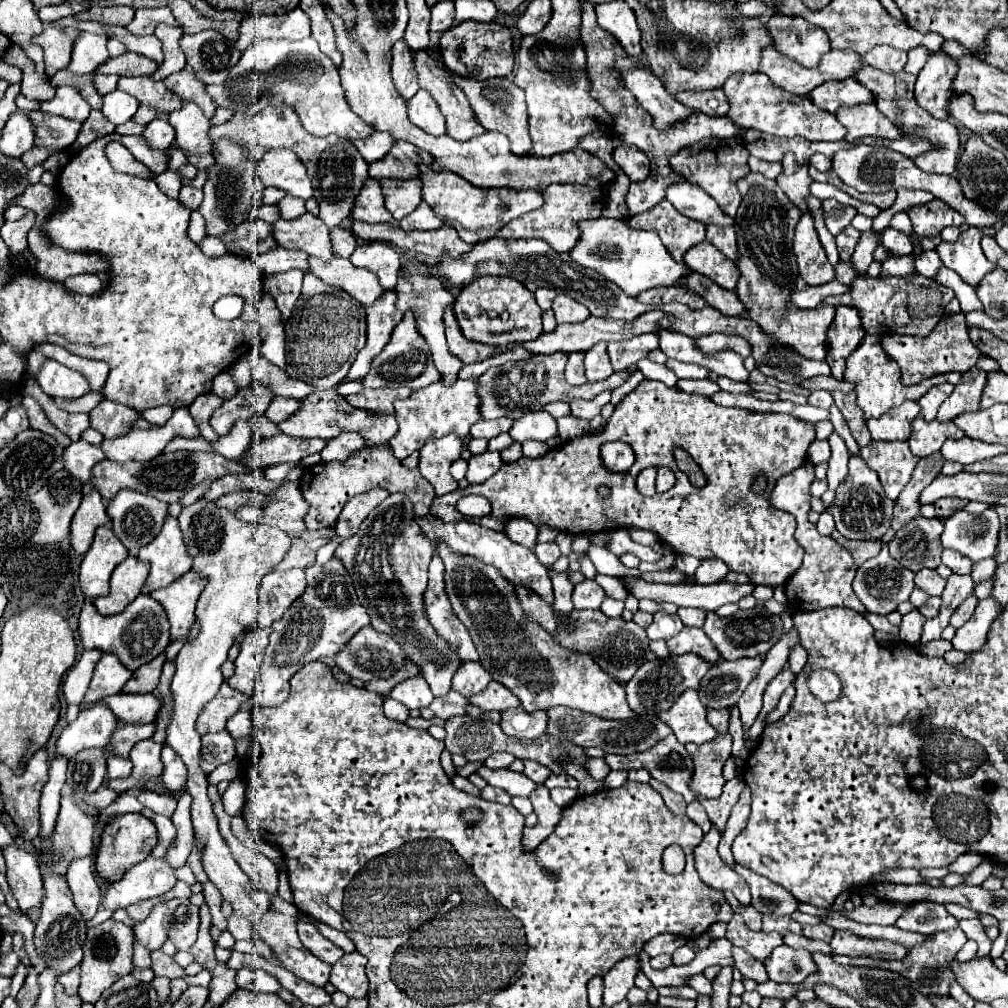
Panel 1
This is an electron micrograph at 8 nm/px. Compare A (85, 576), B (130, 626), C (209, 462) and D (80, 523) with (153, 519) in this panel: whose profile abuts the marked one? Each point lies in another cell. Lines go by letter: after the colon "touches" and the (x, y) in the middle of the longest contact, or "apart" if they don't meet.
A: touches (118, 538)
B: apart
C: touches (142, 493)
D: touches (107, 514)

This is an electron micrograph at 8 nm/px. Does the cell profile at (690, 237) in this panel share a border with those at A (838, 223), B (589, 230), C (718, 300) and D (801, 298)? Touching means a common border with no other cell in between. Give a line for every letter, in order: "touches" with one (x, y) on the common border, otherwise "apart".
A: apart
B: touches (658, 237)
C: apart
D: apart

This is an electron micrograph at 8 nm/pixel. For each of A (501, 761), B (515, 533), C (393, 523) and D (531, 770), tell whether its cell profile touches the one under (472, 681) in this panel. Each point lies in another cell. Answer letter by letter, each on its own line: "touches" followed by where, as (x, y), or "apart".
A: apart
B: apart
C: touches (455, 673)
D: apart

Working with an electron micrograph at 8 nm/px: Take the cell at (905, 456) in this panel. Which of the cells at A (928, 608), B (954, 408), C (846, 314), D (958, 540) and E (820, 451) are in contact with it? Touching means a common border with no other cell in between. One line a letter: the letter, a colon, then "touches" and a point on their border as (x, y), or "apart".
A: apart
B: apart
C: apart
D: apart
E: apart

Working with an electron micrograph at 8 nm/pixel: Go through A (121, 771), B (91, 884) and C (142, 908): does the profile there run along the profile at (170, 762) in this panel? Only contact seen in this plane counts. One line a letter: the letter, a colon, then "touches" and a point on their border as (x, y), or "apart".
A: apart
B: apart
C: apart

